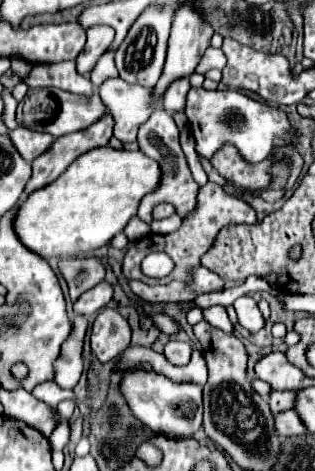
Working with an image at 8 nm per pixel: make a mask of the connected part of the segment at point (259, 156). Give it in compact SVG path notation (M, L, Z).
M191 87L187 93L185 115L189 119L189 129L197 141L197 153L205 159L211 159L225 143L229 143L237 147L239 155L249 161L249 165L255 165L273 153L275 143L295 147L299 137L283 109L253 101L233 89L207 91L203 87Z

